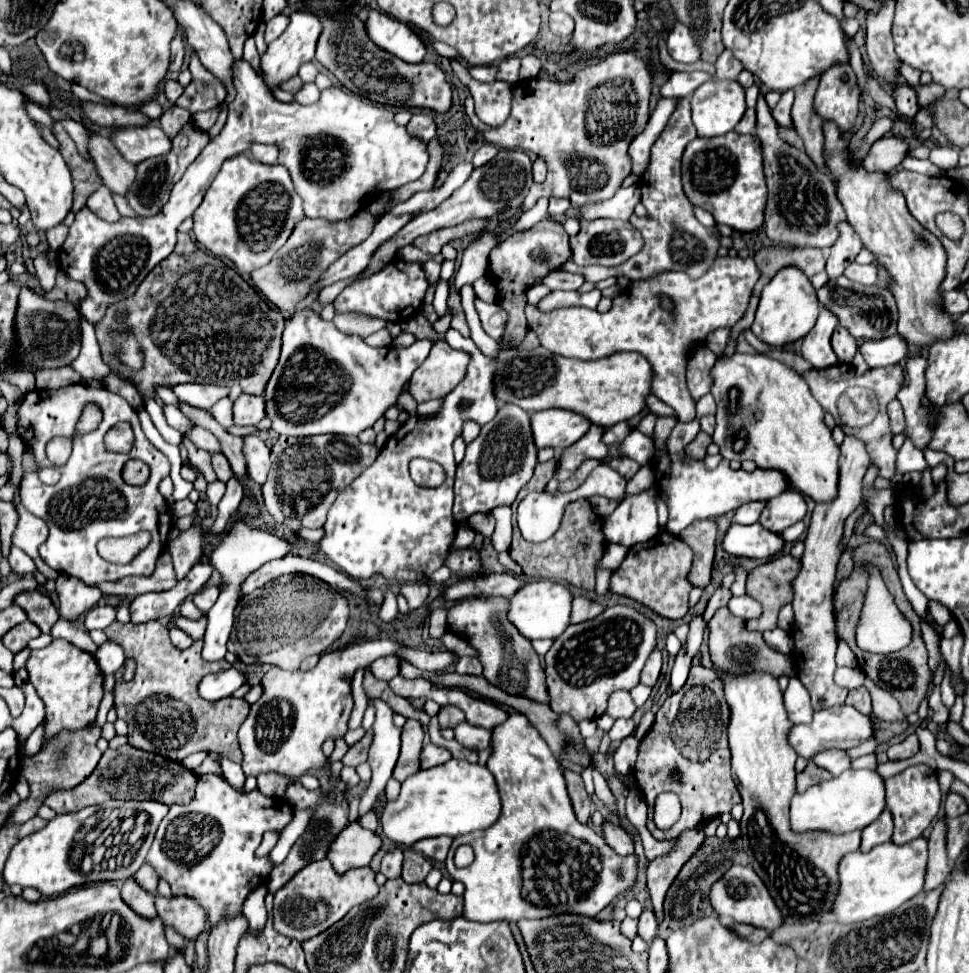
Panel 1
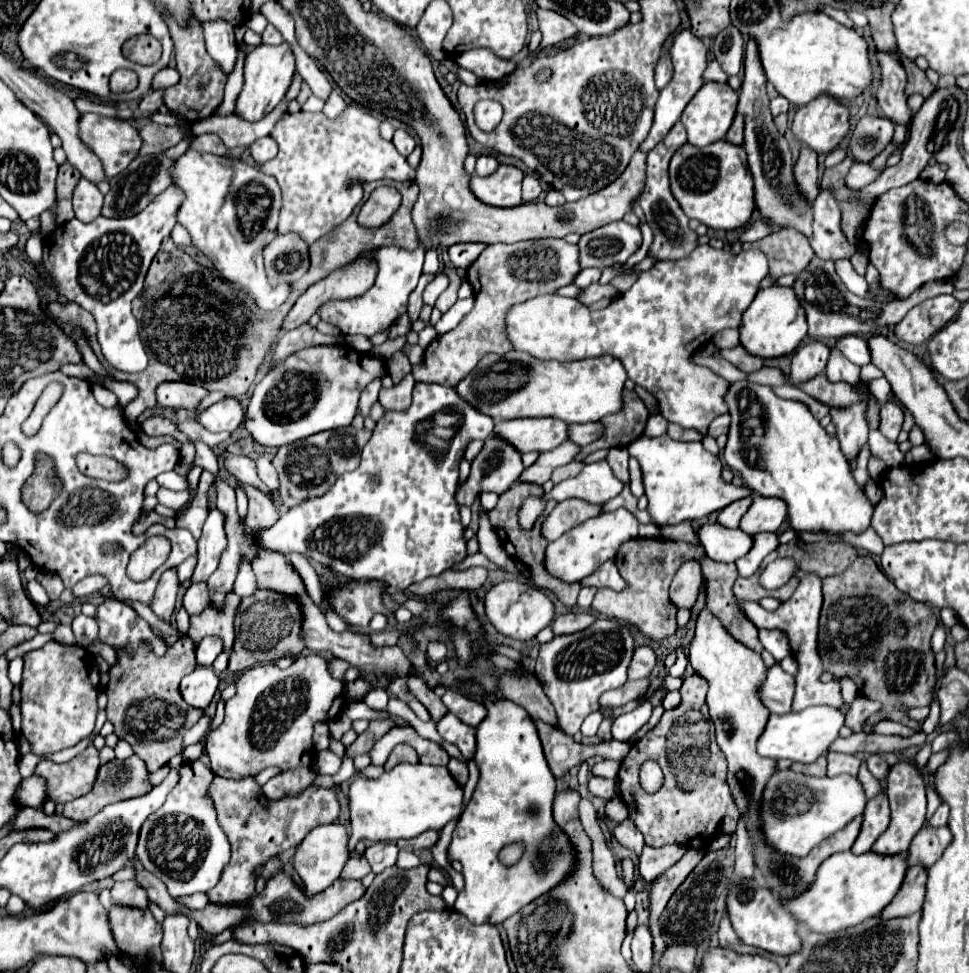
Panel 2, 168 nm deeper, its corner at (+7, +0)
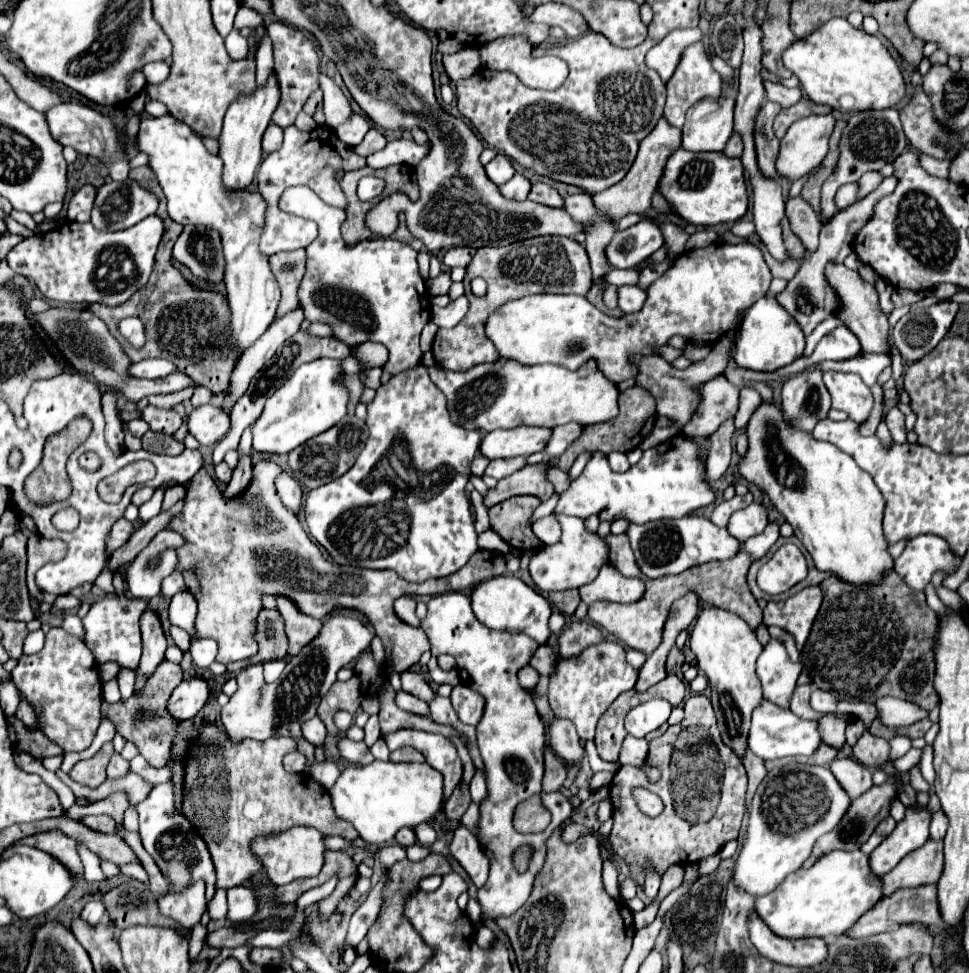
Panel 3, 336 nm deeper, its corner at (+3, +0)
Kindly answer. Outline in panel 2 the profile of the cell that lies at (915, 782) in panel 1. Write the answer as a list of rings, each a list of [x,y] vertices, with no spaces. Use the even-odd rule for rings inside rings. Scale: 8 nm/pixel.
[[[898,762],[892,766],[888,776],[888,800],[892,808],[892,822],[884,830],[884,834],[874,842],[872,852],[882,856],[894,856],[900,852],[906,852],[912,838],[920,832],[920,828],[926,824],[926,784],[924,778],[916,772],[916,768],[908,762]]]

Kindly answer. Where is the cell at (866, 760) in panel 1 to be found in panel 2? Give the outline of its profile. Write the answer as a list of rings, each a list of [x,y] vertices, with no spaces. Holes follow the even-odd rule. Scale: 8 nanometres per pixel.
[[[866,764],[860,766],[860,776],[858,776],[858,780],[860,780],[860,784],[862,784],[864,794],[866,794],[868,800],[870,800],[870,798],[876,798],[876,796],[882,794],[882,786],[880,786],[880,782],[868,772]]]

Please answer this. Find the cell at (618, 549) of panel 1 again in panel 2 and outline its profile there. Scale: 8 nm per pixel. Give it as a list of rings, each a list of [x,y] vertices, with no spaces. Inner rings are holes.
[[[612,560],[604,562],[592,576],[586,576],[584,580],[580,580],[580,586],[594,586],[594,588],[610,588],[610,590],[624,590],[628,588],[628,584],[622,580],[622,576],[618,574],[618,568]]]

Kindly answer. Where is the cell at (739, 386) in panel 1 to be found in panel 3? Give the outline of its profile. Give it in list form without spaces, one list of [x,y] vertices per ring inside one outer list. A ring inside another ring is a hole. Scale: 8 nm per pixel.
[[[762,402],[752,412],[746,434],[748,450],[738,462],[738,474],[754,484],[758,490],[762,490],[762,494],[766,494],[778,508],[778,512],[790,522],[790,526],[794,528],[794,536],[806,546],[806,550],[814,558],[816,568],[822,572],[828,570],[852,584],[872,584],[880,580],[882,574],[892,568],[892,558],[886,552],[888,544],[882,534],[884,498],[876,488],[872,476],[858,468],[854,460],[846,452],[840,452],[840,448],[836,448],[834,444],[816,440],[812,432],[804,432],[802,428],[790,424],[784,418],[782,408],[778,408],[776,404]]]

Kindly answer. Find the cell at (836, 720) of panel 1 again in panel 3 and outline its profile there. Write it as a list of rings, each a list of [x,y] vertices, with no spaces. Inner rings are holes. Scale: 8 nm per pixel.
[[[762,700],[762,704],[752,714],[748,746],[762,760],[774,760],[784,756],[812,756],[820,744],[822,740],[818,720],[802,720],[792,710],[784,710],[766,700]]]

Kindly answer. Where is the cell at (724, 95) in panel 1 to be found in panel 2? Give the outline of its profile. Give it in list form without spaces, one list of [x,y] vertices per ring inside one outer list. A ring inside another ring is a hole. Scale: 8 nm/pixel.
[[[706,82],[682,112],[682,124],[688,132],[688,144],[708,146],[724,140],[734,116],[738,94],[728,84]]]

